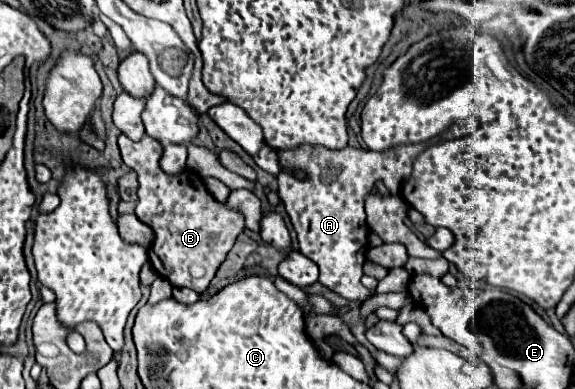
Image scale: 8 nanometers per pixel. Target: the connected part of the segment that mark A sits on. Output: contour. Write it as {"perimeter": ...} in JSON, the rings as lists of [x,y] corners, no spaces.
{"perimeter":[[[430,139],[424,143],[414,143],[414,145],[398,145],[394,149],[388,151],[364,151],[364,149],[354,149],[354,147],[344,147],[344,149],[326,149],[322,145],[300,145],[296,149],[286,149],[280,151],[280,161],[286,169],[304,169],[308,173],[306,181],[298,181],[296,177],[292,177],[288,171],[280,173],[278,177],[278,195],[284,203],[286,213],[290,215],[292,227],[298,235],[298,247],[300,253],[306,255],[308,259],[312,259],[318,269],[320,269],[320,283],[328,289],[332,289],[334,293],[342,295],[348,301],[360,301],[364,303],[366,299],[372,297],[372,291],[366,289],[360,283],[362,277],[362,265],[366,261],[366,253],[368,253],[368,233],[370,229],[366,223],[366,214],[364,210],[364,197],[370,193],[372,185],[376,181],[381,180],[388,188],[392,195],[398,195],[400,185],[410,177],[412,173],[412,163],[418,157],[418,153],[422,153],[426,147],[434,145],[438,139]]]}

